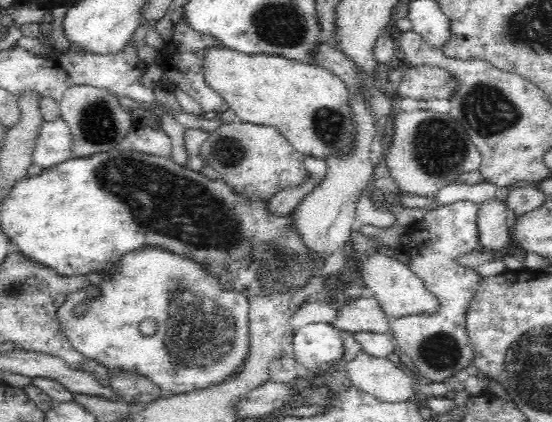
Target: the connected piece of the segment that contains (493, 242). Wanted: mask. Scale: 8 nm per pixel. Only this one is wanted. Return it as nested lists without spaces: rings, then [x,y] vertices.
[[[491,198],[479,206],[476,220],[477,250],[503,252],[503,248],[511,241],[511,235],[506,225],[507,215],[508,209],[505,200]]]

